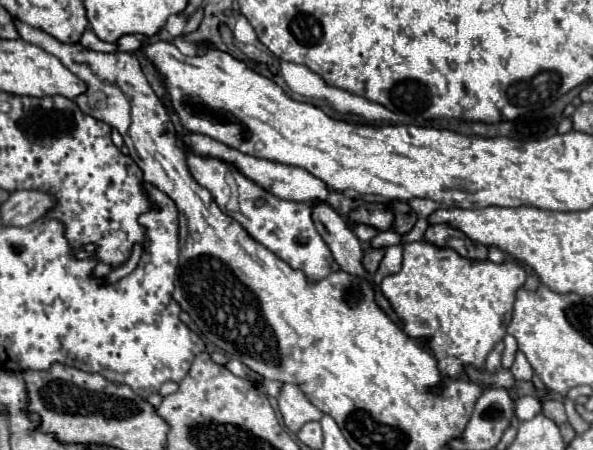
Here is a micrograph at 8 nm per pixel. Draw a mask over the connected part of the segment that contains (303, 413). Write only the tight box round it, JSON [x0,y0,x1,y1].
[278,383,322,431]

